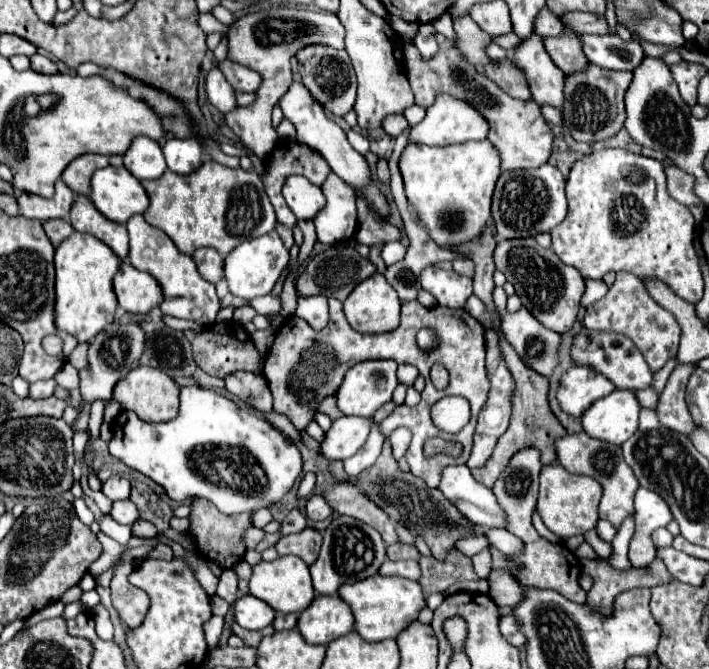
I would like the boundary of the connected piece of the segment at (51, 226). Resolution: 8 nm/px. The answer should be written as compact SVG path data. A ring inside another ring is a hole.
M63 218L49 220L49 222L43 224L43 228L45 228L45 234L49 236L53 246L59 246L59 242L63 242L73 232L73 226L67 220L63 220Z

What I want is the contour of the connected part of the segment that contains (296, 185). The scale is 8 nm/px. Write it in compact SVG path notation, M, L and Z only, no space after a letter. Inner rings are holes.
M289 176L283 186L283 198L299 220L313 220L325 206L321 188L311 184L305 176Z

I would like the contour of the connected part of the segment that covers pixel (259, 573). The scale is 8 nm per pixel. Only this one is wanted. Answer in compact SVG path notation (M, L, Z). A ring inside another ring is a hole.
M279 556L273 562L263 562L261 560L257 566L253 566L253 576L249 580L249 590L255 598L267 602L275 612L281 612L281 614L291 614L291 612L299 614L315 598L309 566L297 556Z

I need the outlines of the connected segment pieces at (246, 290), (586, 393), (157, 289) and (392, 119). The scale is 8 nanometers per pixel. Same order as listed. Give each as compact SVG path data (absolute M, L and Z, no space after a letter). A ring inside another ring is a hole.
M273 230L261 238L247 240L229 252L229 256L225 258L225 280L229 282L231 294L245 300L253 300L273 290L281 270L287 268L287 264L289 264L289 250L283 246L279 234Z
M573 366L561 378L557 400L567 414L579 416L589 408L589 404L611 394L613 390L613 382L609 382L603 374L597 374L589 366Z
M127 260L113 280L119 306L131 314L147 314L151 308L165 300L159 282L149 274L133 268Z
M391 114L391 116L387 116L385 120L383 120L383 128L385 128L385 132L389 134L389 136L397 136L397 134L401 134L405 128L407 128L409 124L407 124L407 120L401 116L401 114Z

